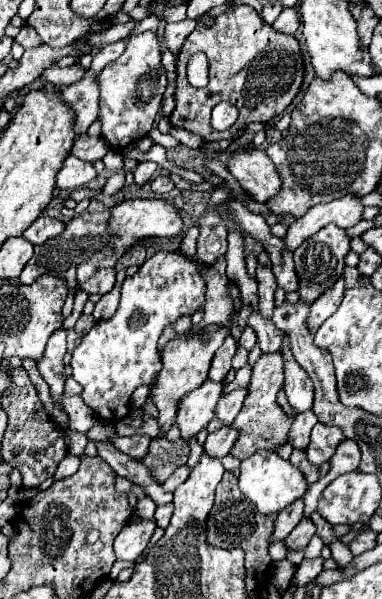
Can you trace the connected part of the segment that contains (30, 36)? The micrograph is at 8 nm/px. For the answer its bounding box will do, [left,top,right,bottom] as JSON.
[16,25,42,49]

